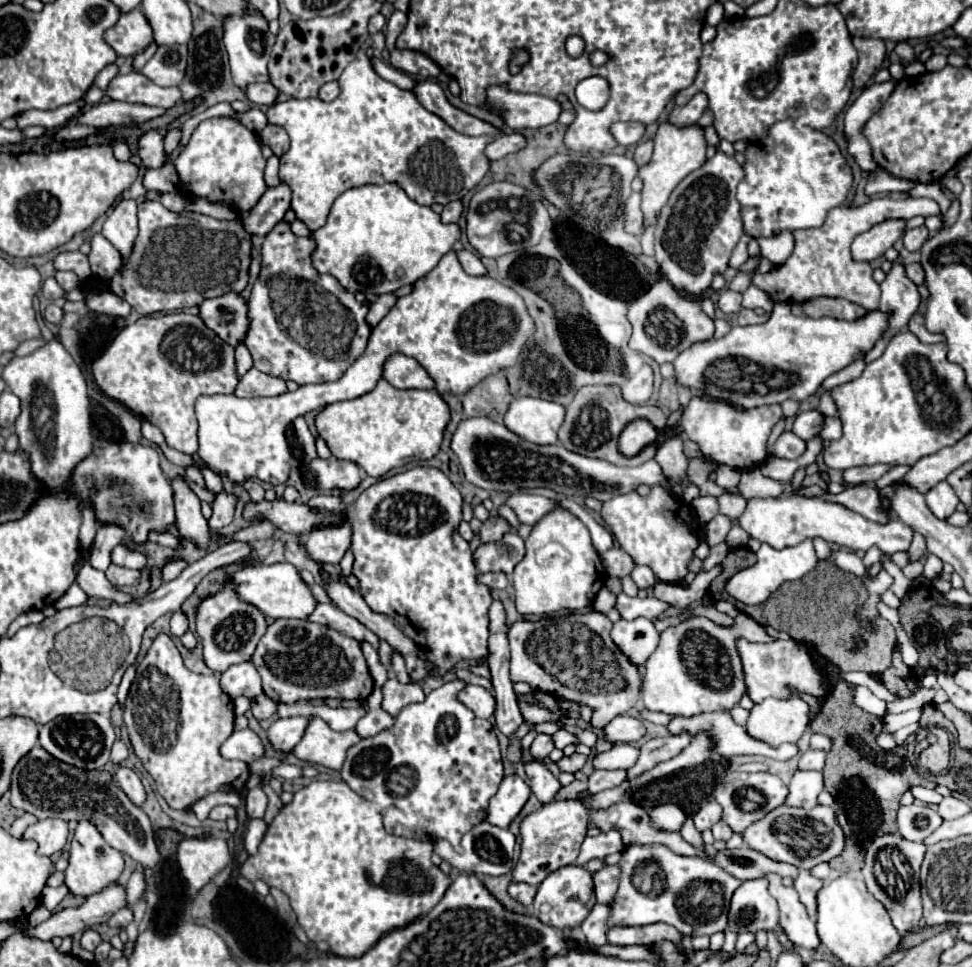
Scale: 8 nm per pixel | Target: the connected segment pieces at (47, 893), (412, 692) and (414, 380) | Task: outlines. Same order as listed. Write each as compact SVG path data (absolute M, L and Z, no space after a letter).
M65 885L55 887L55 889L53 889L53 887L45 887L45 889L43 889L43 905L53 911L67 893L69 893L69 889L67 889Z
M387 679L381 687L383 691L383 703L381 709L385 709L389 715L397 717L399 711L409 703L419 703L425 699L423 687L419 683L399 683L397 679Z
M393 353L383 365L383 377L397 389L433 389L433 379L411 357Z

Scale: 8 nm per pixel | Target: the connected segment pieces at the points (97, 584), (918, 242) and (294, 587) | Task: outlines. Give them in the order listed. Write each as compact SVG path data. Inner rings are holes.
M83 563L81 569L75 575L77 585L91 597L99 597L99 599L107 599L107 601L115 601L115 603L127 603L131 601L129 595L117 591L105 577L103 571L93 569L89 563Z
M917 227L917 229L909 229L903 233L903 245L909 251L919 251L921 245L927 241L927 229L925 227Z
M275 563L275 565L255 565L255 567L245 567L235 573L229 573L225 583L233 585L241 601L255 605L261 609L267 617L279 619L279 617L295 617L295 619L305 619L313 607L315 607L315 597L309 591L309 585L297 575L297 569L289 563Z

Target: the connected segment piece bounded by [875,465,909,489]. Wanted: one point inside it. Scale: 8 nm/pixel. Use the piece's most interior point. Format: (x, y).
(896, 473)

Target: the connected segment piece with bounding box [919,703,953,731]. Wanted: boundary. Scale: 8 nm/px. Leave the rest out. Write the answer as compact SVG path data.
M931 703L923 705L923 713L921 713L921 719L919 719L919 725L921 727L929 727L929 725L937 725L937 727L943 727L943 729L951 729L953 731L953 723L945 719L943 713L939 713L939 709Z

